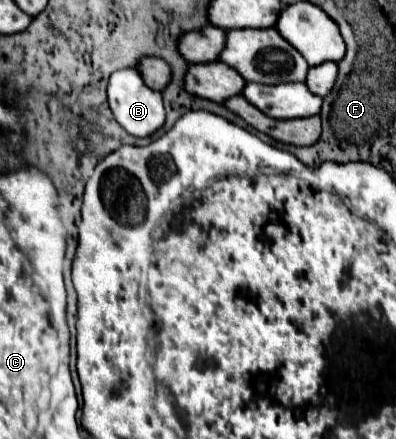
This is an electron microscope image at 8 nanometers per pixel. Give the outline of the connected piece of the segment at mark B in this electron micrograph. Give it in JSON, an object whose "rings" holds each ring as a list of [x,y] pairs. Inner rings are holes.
{"rings":[[[124,68],[124,70],[118,70],[110,76],[110,82],[108,82],[108,104],[110,104],[110,110],[116,118],[116,122],[132,136],[136,138],[144,138],[144,136],[150,136],[154,134],[156,130],[160,130],[164,126],[164,118],[166,118],[166,112],[164,112],[164,106],[162,106],[162,96],[160,92],[156,90],[150,90],[142,76],[134,70],[134,68]]]}

